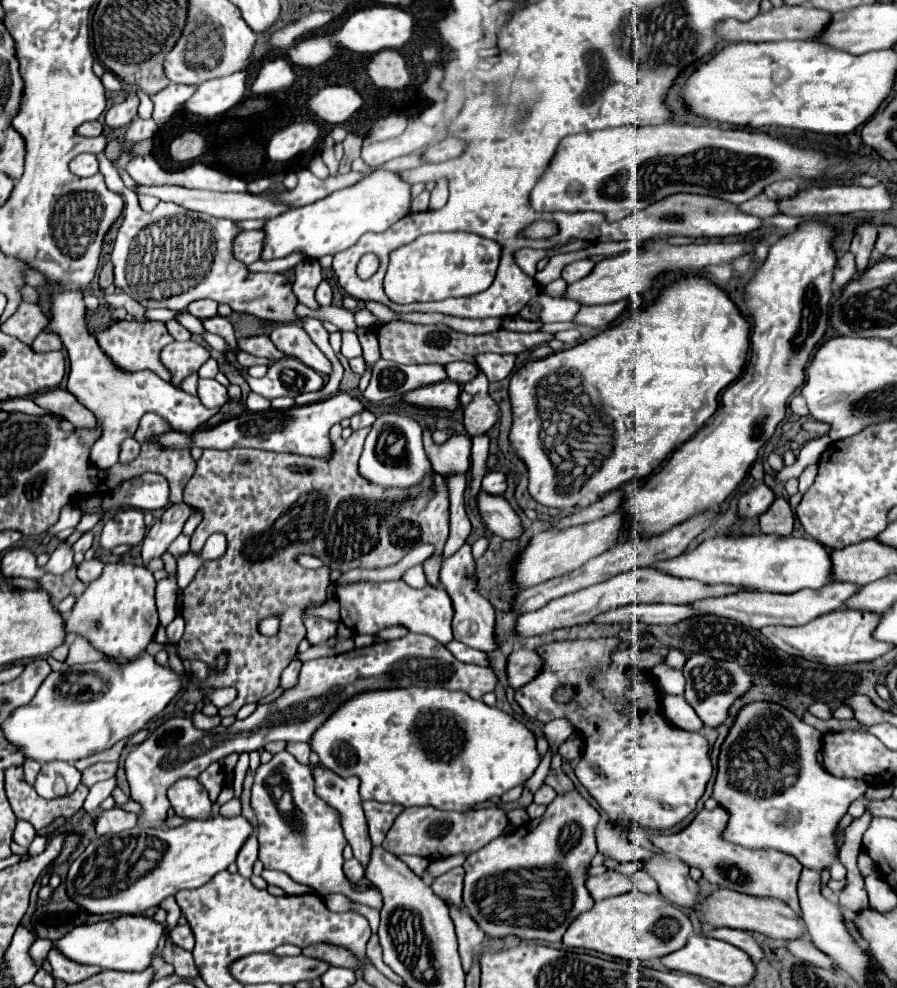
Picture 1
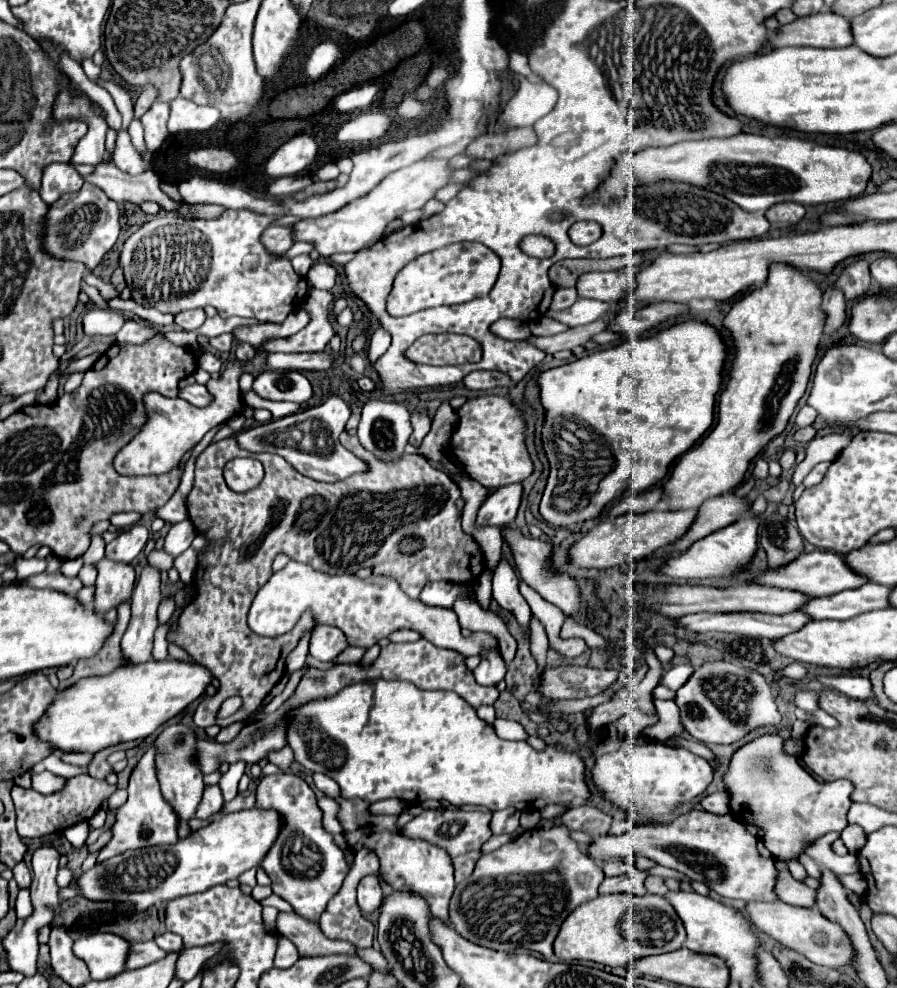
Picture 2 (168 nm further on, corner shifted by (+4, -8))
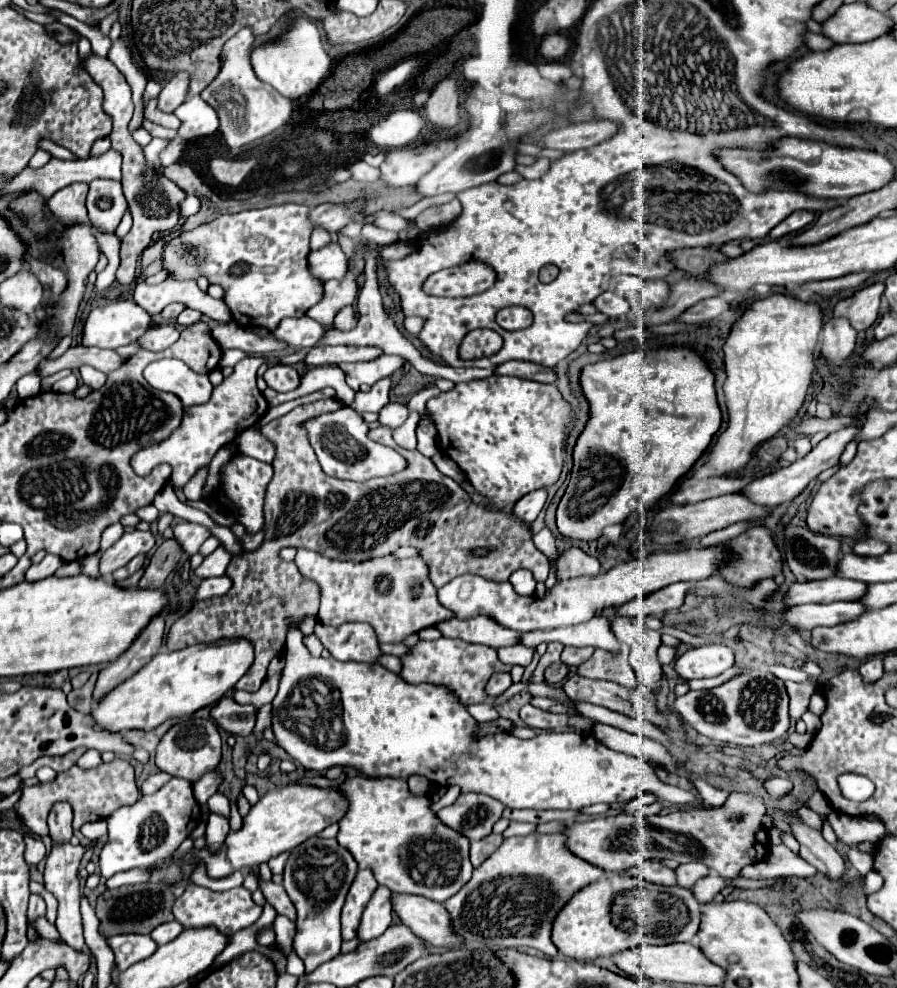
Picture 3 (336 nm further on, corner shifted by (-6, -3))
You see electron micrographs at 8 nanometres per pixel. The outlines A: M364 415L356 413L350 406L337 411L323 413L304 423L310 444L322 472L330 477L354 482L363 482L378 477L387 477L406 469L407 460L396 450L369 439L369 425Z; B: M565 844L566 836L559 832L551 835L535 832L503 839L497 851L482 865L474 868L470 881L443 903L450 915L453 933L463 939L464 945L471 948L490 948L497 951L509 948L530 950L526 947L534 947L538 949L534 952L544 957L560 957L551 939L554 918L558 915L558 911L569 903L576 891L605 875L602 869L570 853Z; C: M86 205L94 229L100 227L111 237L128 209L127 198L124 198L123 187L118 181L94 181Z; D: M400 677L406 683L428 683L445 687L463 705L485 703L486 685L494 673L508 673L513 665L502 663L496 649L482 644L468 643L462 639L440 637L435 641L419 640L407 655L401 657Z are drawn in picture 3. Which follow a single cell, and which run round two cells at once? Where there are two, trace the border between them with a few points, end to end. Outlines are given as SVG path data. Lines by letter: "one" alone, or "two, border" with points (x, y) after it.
A: one
B: one
C: one
D: one

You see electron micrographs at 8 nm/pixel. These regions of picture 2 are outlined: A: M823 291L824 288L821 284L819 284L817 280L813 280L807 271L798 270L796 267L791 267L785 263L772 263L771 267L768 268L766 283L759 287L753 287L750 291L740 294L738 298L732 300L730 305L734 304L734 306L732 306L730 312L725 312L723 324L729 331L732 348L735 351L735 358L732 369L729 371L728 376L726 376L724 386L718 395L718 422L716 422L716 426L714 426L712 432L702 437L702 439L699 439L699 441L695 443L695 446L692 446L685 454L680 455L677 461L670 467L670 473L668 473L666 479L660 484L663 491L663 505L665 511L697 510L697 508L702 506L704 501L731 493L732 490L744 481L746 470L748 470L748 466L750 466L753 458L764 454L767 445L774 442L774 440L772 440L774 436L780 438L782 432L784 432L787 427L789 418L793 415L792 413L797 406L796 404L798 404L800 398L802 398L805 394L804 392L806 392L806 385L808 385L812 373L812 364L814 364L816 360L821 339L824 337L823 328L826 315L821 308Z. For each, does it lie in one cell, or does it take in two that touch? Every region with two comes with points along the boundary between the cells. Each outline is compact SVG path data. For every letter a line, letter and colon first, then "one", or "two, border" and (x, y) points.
A: one

